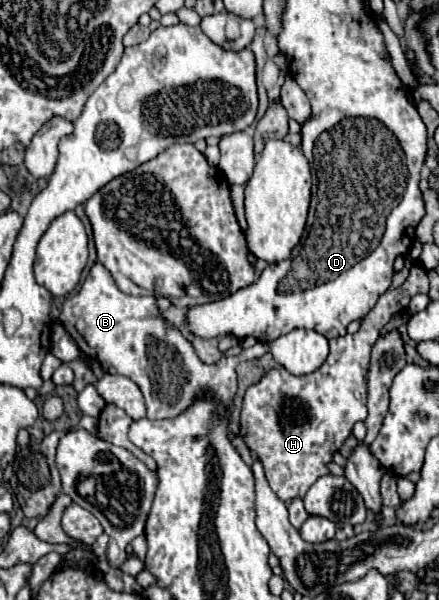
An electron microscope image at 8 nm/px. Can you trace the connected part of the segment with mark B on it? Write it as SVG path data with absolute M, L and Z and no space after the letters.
M96 262L80 292L68 296L60 322L68 334L76 340L78 348L100 362L102 370L108 374L122 374L134 380L146 400L148 418L170 418L178 412L184 412L190 406L194 396L200 396L212 390L222 406L228 406L236 394L236 372L234 366L244 358L262 356L268 350L268 344L258 342L254 348L242 352L236 358L220 358L220 364L206 366L198 360L192 344L176 328L168 328L154 306L154 296L130 296L116 288L112 274Z

